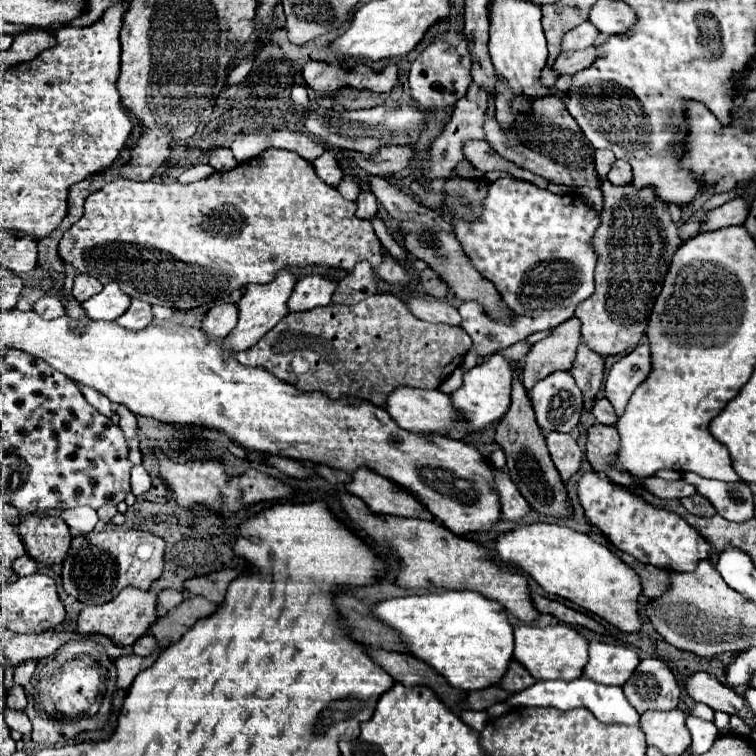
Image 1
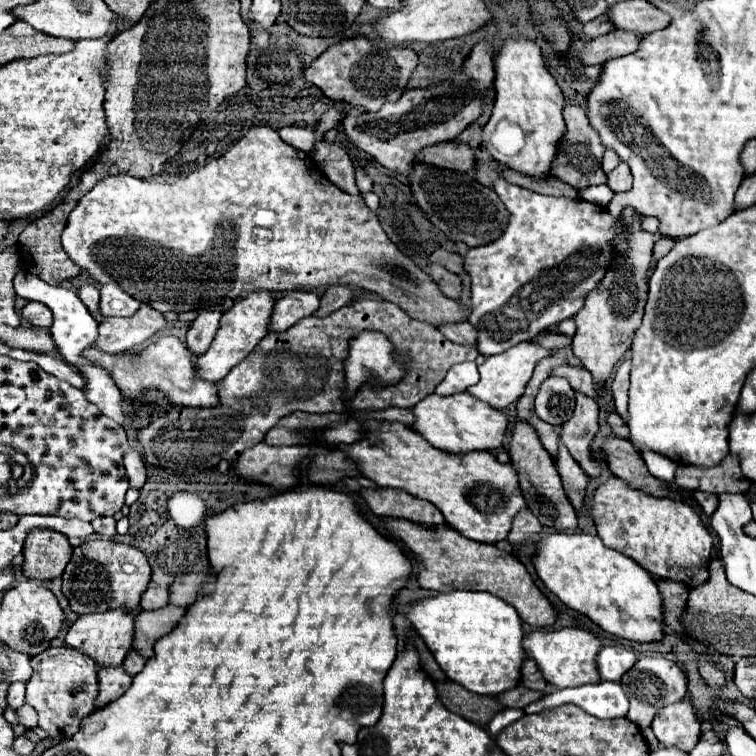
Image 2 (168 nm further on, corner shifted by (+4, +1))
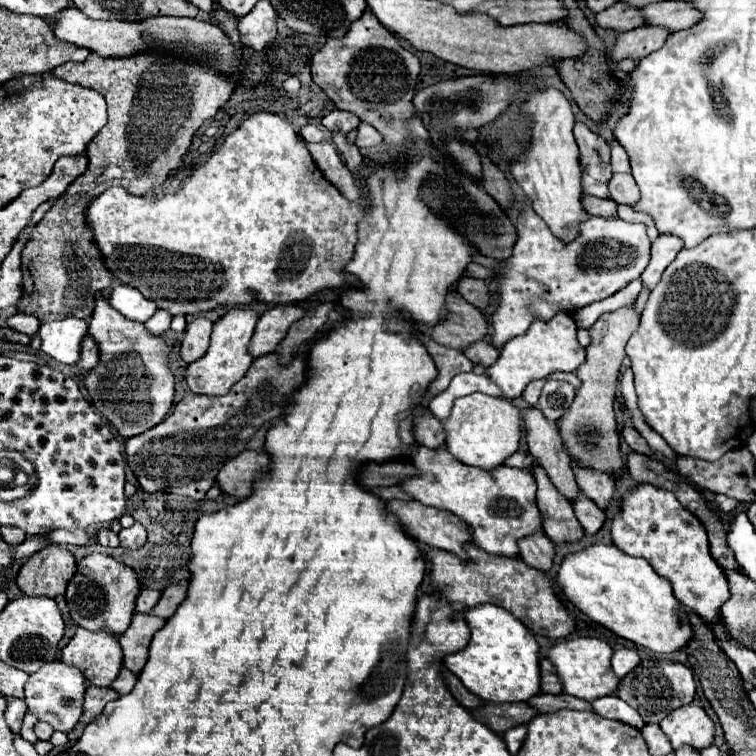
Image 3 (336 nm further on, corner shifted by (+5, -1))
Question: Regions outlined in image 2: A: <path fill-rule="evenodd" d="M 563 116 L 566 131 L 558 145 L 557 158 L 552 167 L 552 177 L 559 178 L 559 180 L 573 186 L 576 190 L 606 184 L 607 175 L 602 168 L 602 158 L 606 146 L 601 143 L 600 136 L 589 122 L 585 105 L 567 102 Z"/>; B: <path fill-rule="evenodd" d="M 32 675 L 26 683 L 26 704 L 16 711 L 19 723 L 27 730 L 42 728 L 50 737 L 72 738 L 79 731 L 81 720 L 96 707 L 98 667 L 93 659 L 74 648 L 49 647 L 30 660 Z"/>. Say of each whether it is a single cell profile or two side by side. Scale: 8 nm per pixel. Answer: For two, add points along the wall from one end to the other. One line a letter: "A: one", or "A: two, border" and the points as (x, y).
A: one
B: two, border (26, 702), (35, 710), (38, 725)

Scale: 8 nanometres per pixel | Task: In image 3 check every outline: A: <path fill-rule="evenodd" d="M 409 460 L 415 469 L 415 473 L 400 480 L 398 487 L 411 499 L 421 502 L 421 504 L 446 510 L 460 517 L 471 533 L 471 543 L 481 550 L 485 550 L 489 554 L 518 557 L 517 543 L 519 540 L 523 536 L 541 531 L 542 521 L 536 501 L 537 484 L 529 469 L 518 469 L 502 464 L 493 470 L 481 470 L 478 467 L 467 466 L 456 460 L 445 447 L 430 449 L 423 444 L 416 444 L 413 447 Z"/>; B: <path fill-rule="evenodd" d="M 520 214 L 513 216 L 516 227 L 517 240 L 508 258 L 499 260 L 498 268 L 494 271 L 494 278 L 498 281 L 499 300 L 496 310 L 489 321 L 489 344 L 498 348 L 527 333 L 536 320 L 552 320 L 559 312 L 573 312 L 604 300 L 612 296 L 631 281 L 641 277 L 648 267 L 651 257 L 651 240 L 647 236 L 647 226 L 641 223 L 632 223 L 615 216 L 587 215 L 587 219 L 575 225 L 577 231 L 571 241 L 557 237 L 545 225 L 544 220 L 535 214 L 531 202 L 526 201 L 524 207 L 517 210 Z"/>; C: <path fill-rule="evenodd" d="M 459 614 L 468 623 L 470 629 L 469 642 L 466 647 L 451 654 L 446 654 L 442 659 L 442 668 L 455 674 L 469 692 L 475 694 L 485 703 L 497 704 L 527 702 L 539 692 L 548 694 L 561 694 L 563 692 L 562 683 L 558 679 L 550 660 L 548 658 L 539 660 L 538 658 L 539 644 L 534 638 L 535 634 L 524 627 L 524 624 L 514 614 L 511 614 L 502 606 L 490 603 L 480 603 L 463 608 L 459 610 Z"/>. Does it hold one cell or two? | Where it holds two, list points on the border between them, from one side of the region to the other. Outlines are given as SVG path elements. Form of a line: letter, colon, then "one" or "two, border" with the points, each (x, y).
A: one
B: one
C: two, border (539, 660), (539, 689), (541, 691)

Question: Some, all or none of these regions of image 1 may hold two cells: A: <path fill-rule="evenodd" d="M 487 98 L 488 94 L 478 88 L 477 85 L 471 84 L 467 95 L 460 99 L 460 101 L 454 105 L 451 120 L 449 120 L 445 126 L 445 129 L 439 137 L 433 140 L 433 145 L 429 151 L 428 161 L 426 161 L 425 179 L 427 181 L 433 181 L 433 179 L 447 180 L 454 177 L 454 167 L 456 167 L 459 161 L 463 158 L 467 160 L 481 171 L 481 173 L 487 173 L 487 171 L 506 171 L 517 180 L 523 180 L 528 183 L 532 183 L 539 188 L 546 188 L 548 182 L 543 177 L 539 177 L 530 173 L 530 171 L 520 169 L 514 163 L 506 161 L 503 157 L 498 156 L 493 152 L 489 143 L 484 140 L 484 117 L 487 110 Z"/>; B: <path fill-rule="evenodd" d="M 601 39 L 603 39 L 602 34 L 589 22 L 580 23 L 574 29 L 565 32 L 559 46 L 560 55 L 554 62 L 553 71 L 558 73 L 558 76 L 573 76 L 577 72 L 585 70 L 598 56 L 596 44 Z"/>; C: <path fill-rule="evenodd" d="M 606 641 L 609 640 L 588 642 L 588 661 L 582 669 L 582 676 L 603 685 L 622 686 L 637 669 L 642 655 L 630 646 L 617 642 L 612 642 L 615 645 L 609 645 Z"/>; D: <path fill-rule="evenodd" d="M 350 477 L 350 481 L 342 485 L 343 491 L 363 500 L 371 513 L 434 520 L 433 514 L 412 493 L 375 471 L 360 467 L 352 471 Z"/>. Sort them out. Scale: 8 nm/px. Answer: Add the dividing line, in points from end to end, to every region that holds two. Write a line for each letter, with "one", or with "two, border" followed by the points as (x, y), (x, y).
A: two, border (483, 140), (467, 140), (461, 146), (464, 157)
B: two, border (595, 46), (592, 45), (581, 50), (560, 52)
C: one
D: one

